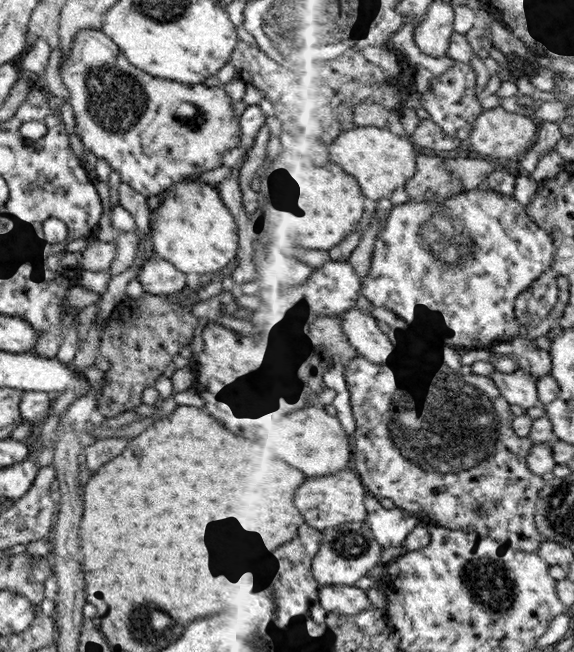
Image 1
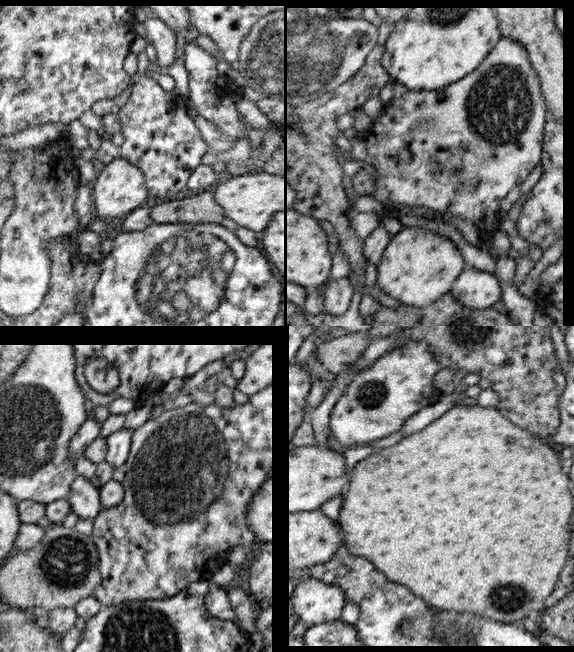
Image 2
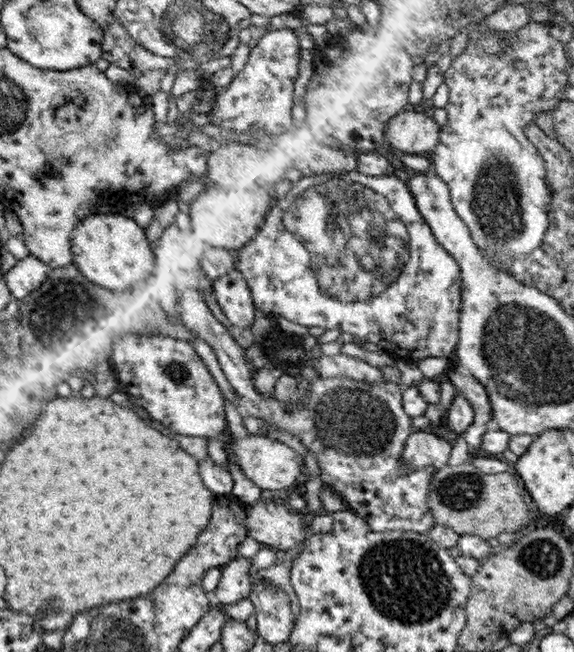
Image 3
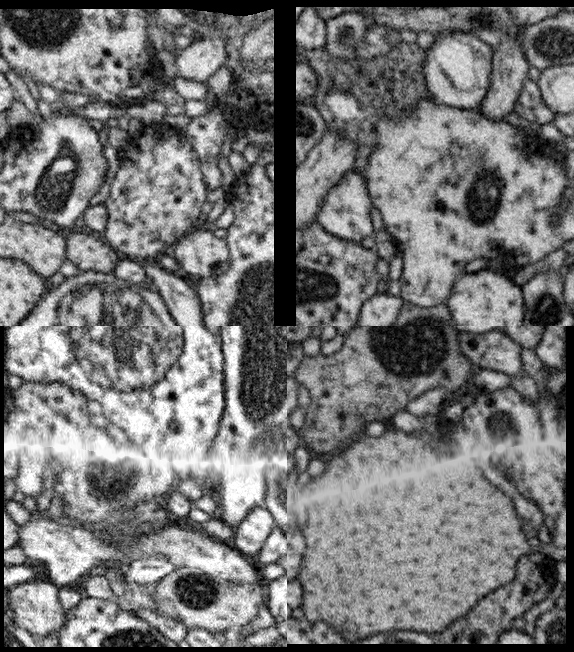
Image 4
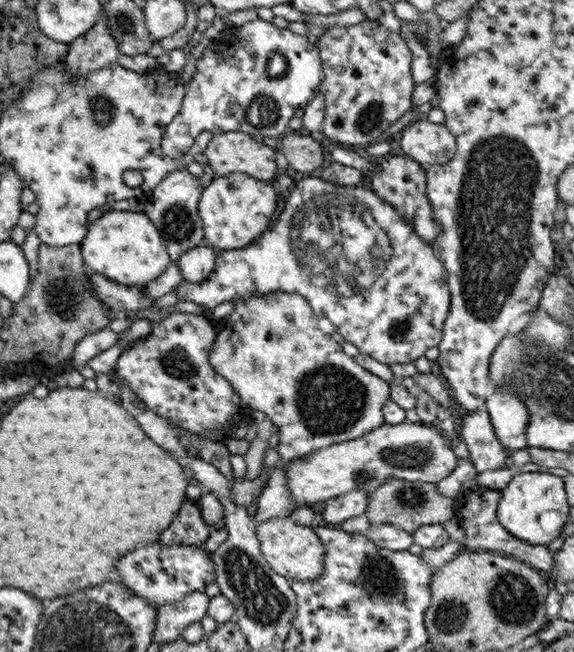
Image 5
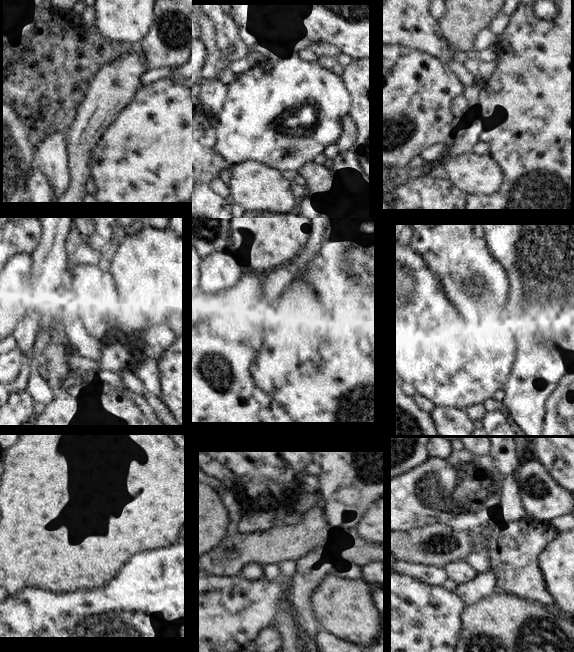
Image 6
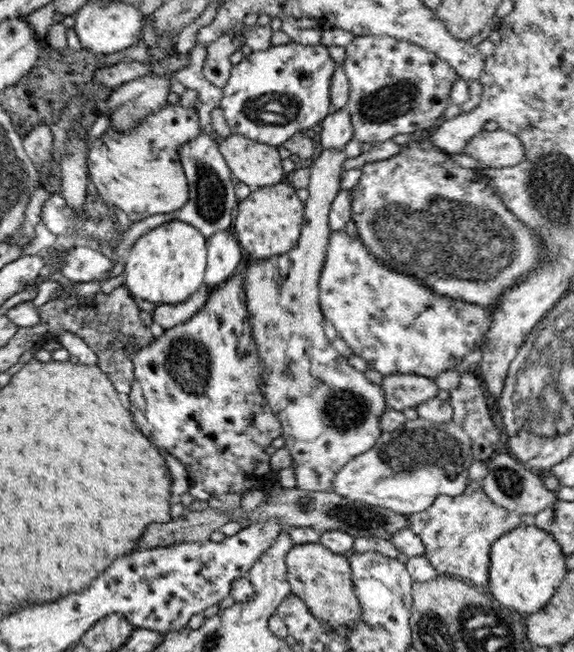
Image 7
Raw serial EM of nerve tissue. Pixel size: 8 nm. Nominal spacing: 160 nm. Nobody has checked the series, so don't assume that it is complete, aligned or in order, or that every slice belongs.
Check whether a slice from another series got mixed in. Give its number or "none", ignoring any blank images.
none

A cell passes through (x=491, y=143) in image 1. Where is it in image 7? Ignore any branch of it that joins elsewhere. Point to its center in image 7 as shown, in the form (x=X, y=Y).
(x=499, y=149)

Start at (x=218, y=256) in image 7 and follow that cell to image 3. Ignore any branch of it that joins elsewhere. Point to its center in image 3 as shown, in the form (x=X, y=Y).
(x=232, y=294)

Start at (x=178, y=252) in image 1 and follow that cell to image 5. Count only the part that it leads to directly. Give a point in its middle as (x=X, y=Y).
(x=127, y=248)

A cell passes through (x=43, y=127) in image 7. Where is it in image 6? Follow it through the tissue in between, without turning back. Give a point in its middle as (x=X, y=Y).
(x=50, y=156)

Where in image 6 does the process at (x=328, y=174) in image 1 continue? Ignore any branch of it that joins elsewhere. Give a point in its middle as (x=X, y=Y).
(x=269, y=228)

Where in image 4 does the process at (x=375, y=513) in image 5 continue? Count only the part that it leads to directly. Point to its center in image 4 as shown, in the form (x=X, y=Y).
(x=186, y=595)

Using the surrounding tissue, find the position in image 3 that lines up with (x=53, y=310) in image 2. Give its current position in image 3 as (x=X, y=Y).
(x=487, y=244)

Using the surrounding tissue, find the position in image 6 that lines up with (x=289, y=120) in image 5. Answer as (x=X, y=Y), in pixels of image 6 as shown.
(x=319, y=155)

